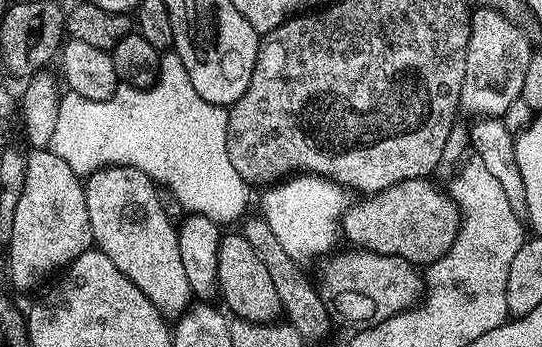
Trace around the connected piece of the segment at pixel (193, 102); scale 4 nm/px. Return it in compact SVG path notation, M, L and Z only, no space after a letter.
M165 56L160 57L159 67L159 77L156 78L155 85L147 87L146 90L139 90L135 86L123 84L109 100L85 100L76 94L64 93L59 99L56 132L53 139L53 146L59 149L57 156L69 163L73 172L80 176L92 174L94 170L101 170L109 165L132 166L141 172L145 172L145 176L152 178L160 187L171 189L187 212L209 216L220 224L226 224L230 218L240 217L239 219L242 219L248 213L248 211L246 212L247 201L250 200L251 194L247 191L250 190L248 182L237 172L237 168L233 168L233 160L229 160L229 152L227 151L227 110L224 107L213 105L209 100L201 100L197 96L197 88L193 88L193 83L189 81L189 72L185 72L185 64L177 56L171 56L169 60Z

